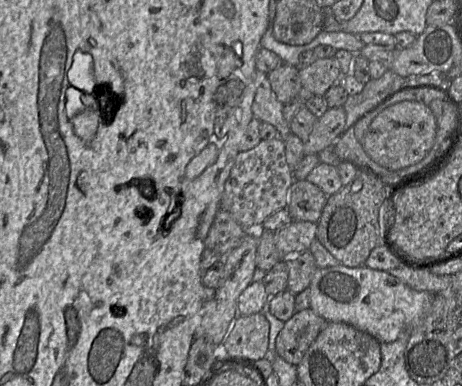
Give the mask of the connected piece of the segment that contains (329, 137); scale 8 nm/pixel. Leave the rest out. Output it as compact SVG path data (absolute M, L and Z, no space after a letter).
M343 106L329 108L317 119L307 141L304 142L304 154L318 154L332 145L345 131L345 125L346 112Z

